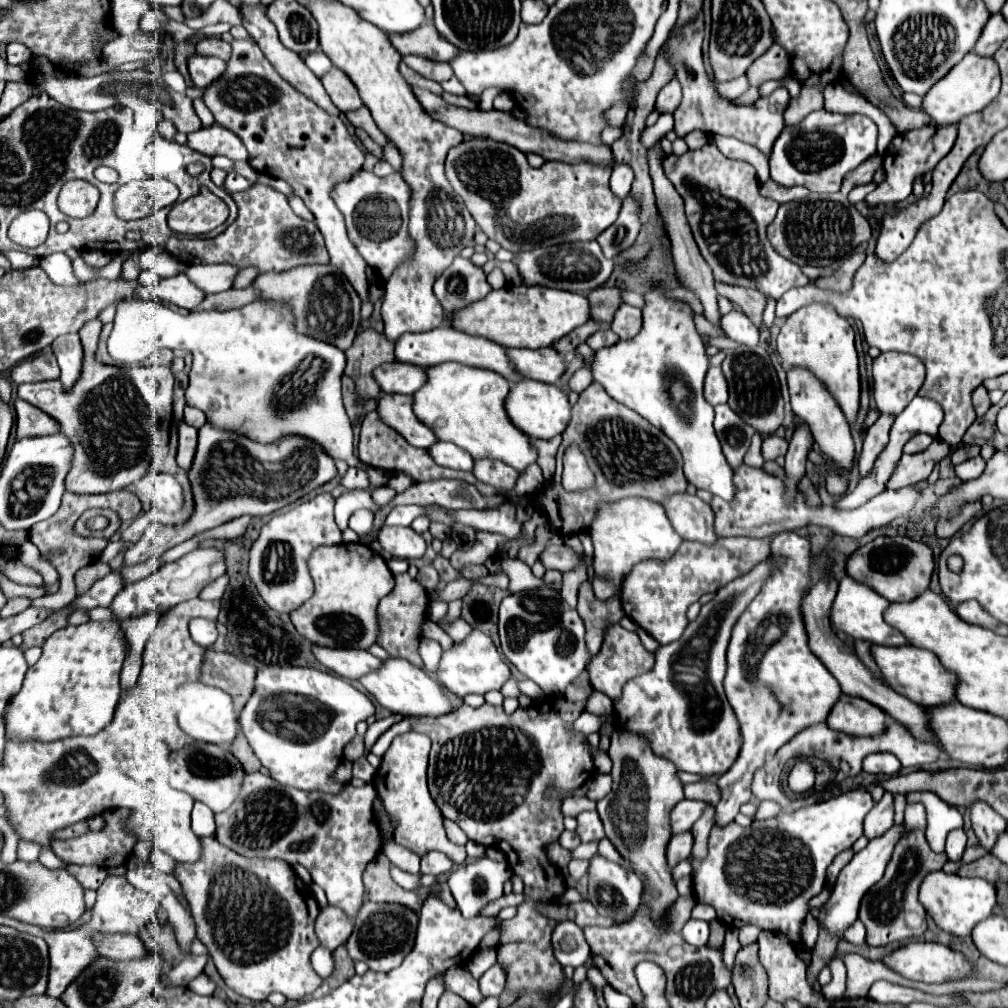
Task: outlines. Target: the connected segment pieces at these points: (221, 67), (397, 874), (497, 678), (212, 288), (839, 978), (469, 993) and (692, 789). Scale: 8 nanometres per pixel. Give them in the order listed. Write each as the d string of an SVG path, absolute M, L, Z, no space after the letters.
M192 56L188 62L188 70L192 76L192 82L198 88L208 88L212 82L216 82L226 72L226 62L216 58L204 58L204 56Z
M392 866L390 872L392 872L394 882L396 882L398 886L402 886L402 888L418 888L418 886L420 886L420 874L408 874L408 872L402 872L402 870L396 868L396 866Z
M472 630L462 642L454 642L450 650L442 652L440 664L436 668L438 680L458 698L466 694L486 694L490 690L500 690L504 682L510 678L508 664L500 658L494 642L480 630Z
M198 264L198 266L190 266L186 274L192 282L198 284L200 290L212 294L232 288L238 272L240 268L232 264Z
M834 958L828 966L832 970L832 980L822 988L822 994L826 996L826 1000L840 1000L846 992L846 966L838 958Z
M466 966L448 968L448 972L444 972L444 990L462 996L472 1006L476 1006L484 1000L480 990L478 990L478 980L472 978L472 974L468 972Z
M714 780L686 784L684 792L686 792L686 798L690 798L690 800L700 800L700 802L706 802L712 806L716 806L720 802L720 788L716 786Z

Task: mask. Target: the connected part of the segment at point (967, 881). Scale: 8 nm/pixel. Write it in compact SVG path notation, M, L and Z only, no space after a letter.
M938 870L924 878L924 884L920 886L920 902L942 930L954 936L970 936L978 922L992 916L996 906L996 888L984 878L962 878Z

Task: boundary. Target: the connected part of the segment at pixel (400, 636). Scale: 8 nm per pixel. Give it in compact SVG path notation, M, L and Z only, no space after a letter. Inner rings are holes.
M408 574L396 576L394 590L384 596L378 604L378 620L380 620L380 640L378 644L394 658L404 658L412 662L414 666L422 666L420 654L418 654L418 642L420 642L420 622L426 616L428 608L428 596L426 590Z

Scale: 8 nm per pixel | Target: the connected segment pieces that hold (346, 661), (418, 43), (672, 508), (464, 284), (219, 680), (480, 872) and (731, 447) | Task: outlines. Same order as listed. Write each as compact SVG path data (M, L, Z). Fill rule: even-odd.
M314 646L314 652L320 664L324 664L328 670L346 680L360 680L362 676L378 670L384 664L368 650L334 650Z
M432 22L424 24L424 28L418 28L418 32L410 32L408 36L392 36L392 44L400 50L402 56L406 54L416 54L434 62L450 62L458 56L458 48L450 44L446 38L438 34Z
M672 496L672 500L664 500L662 506L666 508L672 526L684 540L700 542L706 546L712 546L720 540L714 530L714 512L698 496Z
M460 256L452 262L452 266L444 270L444 274L434 284L434 294L446 310L446 326L452 326L454 312L482 300L490 292L492 286L486 282L486 274L482 272L482 268Z
M206 652L204 660L204 672L200 678L204 684L222 688L234 698L234 706L238 710L244 708L250 694L254 692L254 680L256 680L256 668L238 660L236 656L228 652Z
M486 856L472 860L448 878L448 886L464 918L480 916L480 910L504 894L504 882L512 876L506 862L494 862Z
M728 404L716 406L714 430L718 434L718 440L722 444L722 452L728 460L730 468L742 466L744 454L748 452L750 440L756 434L756 430L750 424L746 424L736 412L732 412Z

